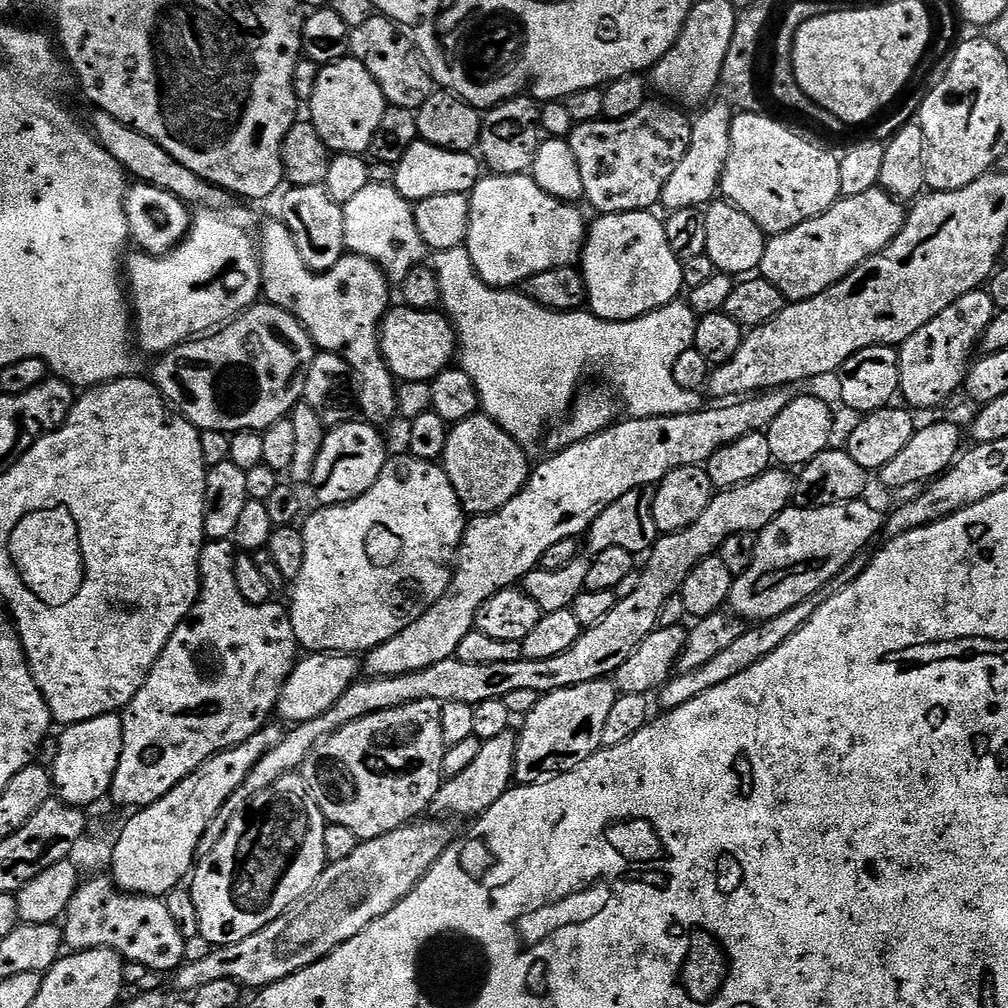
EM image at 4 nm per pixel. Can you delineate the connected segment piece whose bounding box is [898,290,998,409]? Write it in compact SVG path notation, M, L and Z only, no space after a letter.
M987 290L964 292L962 298L946 306L946 310L938 314L938 318L930 318L930 322L926 322L922 330L914 330L914 334L910 334L910 338L906 338L898 348L899 395L905 396L913 409L936 408L943 400L950 399L959 388L961 391L973 359L972 351L977 351L986 326L990 326L997 311L996 303Z

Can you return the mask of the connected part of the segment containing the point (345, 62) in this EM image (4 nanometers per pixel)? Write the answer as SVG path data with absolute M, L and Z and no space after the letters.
M345 58L321 67L314 86L314 98L310 101L310 121L332 154L345 152L359 156L368 152L385 107L382 90L378 82L374 82L370 70L366 70L362 62Z

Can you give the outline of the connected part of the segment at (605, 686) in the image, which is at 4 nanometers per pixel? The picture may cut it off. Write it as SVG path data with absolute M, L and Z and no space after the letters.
M611 679L591 680L578 686L570 686L566 690L549 692L541 695L538 706L523 717L524 729L519 729L516 746L516 774L517 785L541 784L542 781L554 776L561 776L563 772L574 770L582 766L591 756L602 747L602 730L606 730L606 717L610 715L610 706L614 706L618 689Z

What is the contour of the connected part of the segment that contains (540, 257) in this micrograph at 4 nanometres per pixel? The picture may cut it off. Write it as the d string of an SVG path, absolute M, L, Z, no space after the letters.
M481 175L470 193L466 247L482 282L491 288L512 290L542 270L573 267L581 259L589 229L576 207L542 190L531 175Z

